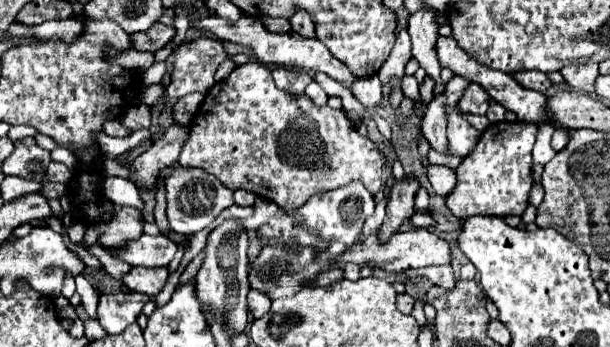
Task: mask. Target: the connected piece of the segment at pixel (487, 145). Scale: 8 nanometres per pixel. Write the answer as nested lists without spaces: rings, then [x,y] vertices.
[[[499,122],[491,124],[479,138],[469,156],[457,168],[457,186],[446,198],[451,214],[465,220],[475,214],[487,216],[521,216],[529,204],[531,176],[531,150],[537,136],[537,126],[529,122]]]

